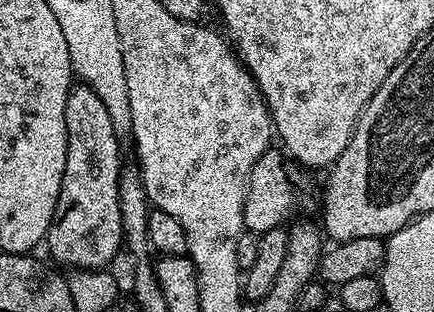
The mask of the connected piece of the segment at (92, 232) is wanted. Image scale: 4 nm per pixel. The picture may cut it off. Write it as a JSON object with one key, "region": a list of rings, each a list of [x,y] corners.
{"region":[[[84,83],[74,84],[67,95],[65,126],[67,159],[63,183],[44,244],[49,245],[49,253],[58,261],[58,266],[70,265],[73,271],[101,271],[123,249],[118,201],[123,168],[122,142],[112,126],[111,115],[107,113],[103,100]]]}

